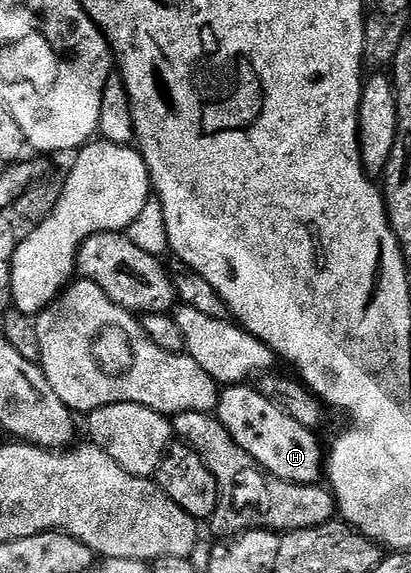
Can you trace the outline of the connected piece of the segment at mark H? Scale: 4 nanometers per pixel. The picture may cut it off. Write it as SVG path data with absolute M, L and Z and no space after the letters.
M253 385L225 387L218 396L216 416L220 424L228 428L228 436L232 436L244 452L248 452L266 471L280 480L313 486L323 477L324 446L318 443L319 435L292 420L284 408L276 408L276 404L264 400Z

